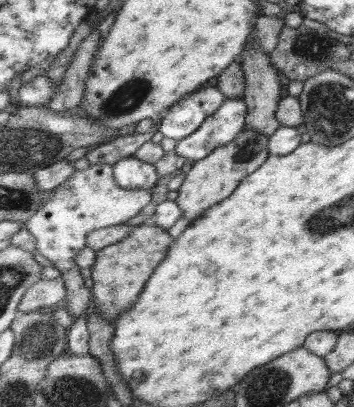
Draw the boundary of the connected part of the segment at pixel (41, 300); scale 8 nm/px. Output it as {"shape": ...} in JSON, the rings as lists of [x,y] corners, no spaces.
{"shape":[[[61,275],[52,280],[41,278],[23,295],[18,310],[24,313],[38,309],[43,311],[54,304],[59,304],[64,300],[66,294],[65,281]]]}

